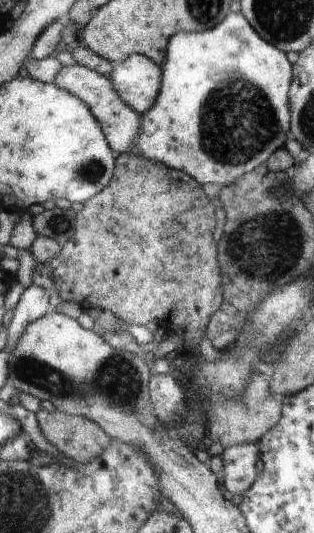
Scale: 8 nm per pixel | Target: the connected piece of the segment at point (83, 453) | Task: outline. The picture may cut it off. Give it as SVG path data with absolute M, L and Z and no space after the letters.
M41 409L35 416L45 438L63 457L78 463L92 461L112 444L112 438L92 419Z

